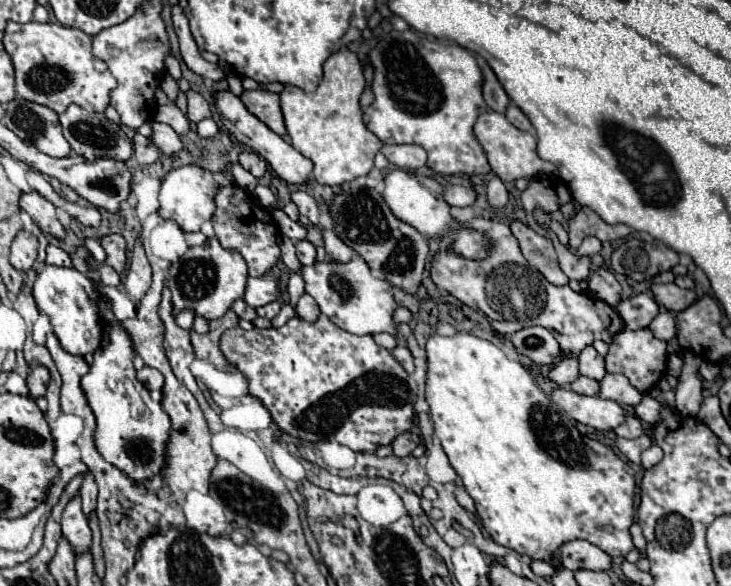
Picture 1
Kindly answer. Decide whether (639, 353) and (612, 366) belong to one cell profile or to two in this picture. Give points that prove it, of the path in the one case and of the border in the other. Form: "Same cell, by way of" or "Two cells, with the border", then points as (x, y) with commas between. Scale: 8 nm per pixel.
Same cell, by way of (630, 350), (612, 359)

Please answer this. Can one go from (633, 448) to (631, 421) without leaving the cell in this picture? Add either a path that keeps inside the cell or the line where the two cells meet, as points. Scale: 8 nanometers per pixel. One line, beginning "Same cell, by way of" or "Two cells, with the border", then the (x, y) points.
Two cells, with the border (616, 437), (633, 439), (638, 438), (639, 436), (642, 436), (644, 433), (648, 432)

